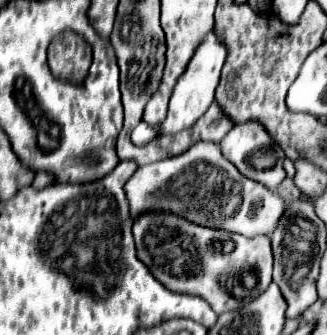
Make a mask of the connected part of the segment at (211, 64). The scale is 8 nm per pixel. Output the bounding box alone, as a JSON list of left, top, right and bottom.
[130,32,226,146]

